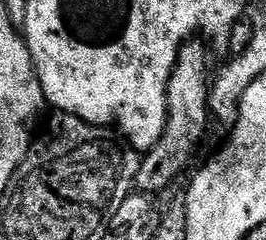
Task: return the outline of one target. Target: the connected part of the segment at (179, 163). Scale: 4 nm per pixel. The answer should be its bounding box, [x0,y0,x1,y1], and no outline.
[135,38,211,193]

